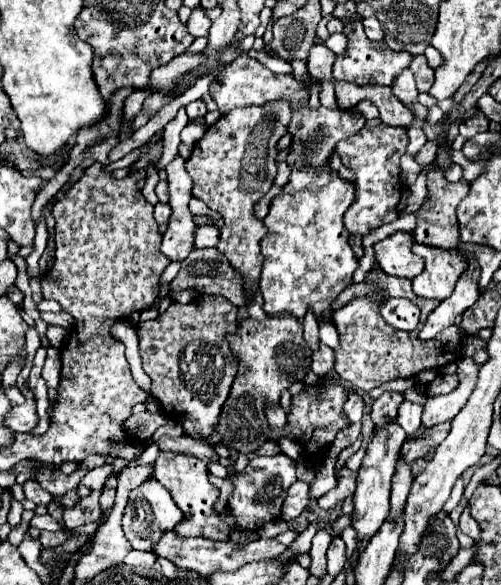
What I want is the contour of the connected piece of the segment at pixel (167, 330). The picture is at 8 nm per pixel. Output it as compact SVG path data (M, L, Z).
M197 296L189 304L171 304L165 312L161 312L155 320L139 322L137 324L137 336L139 336L139 354L143 362L145 374L151 378L151 394L159 400L163 412L177 420L185 434L193 440L205 440L213 434L213 428L219 422L221 408L225 400L229 398L231 384L237 374L237 358L233 356L227 334L235 332L237 320L237 308L223 296Z

